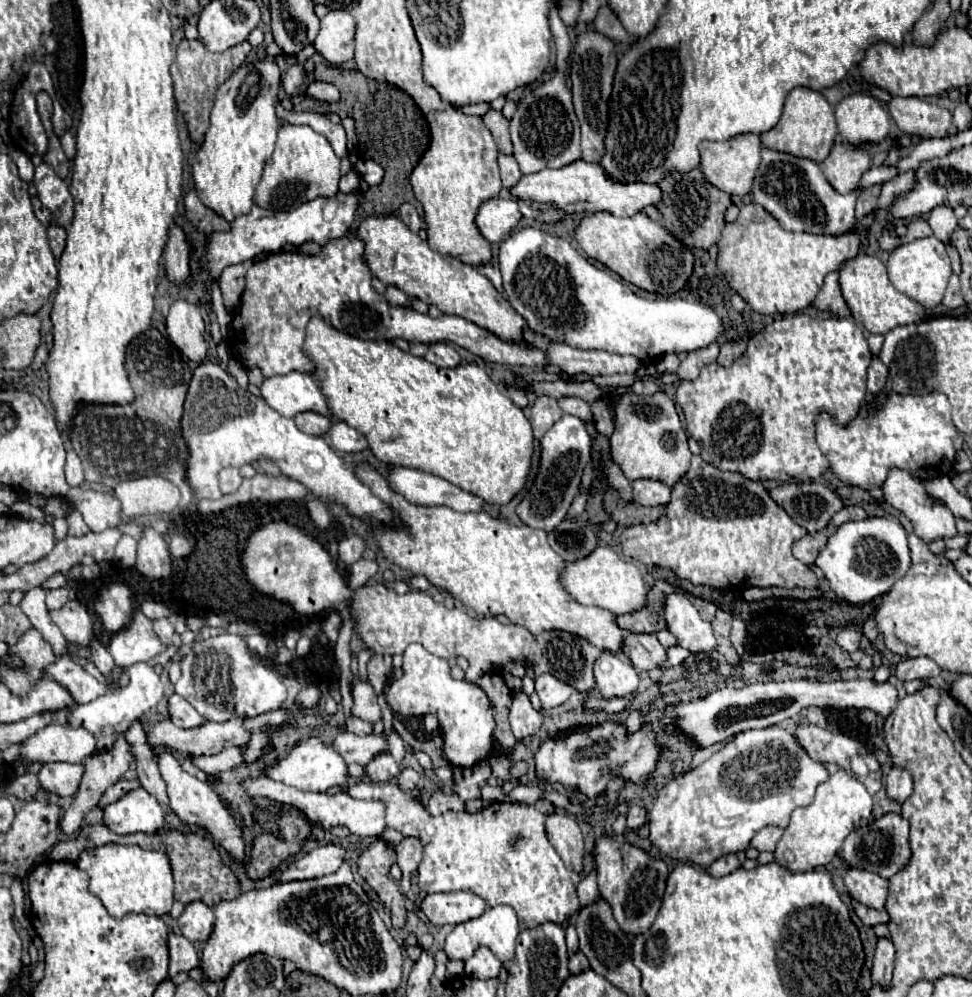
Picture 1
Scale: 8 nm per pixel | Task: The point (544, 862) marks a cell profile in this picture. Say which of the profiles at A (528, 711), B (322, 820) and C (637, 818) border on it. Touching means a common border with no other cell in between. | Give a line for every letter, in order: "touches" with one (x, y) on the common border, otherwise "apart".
A: apart
B: touches (362, 799)
C: apart

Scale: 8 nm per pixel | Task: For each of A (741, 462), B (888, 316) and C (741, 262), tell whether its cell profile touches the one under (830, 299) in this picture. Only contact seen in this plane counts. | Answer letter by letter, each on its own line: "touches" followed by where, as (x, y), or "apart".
A: touches (839, 316)
B: touches (842, 295)
C: touches (822, 286)

